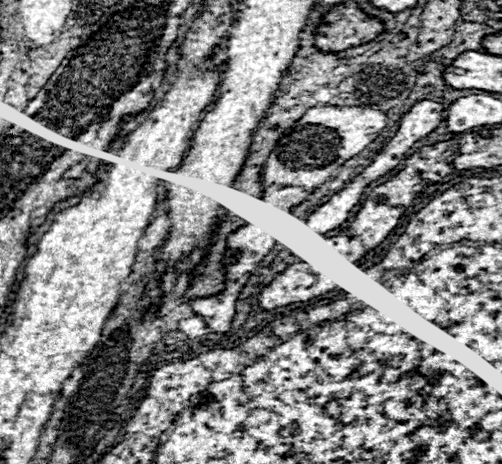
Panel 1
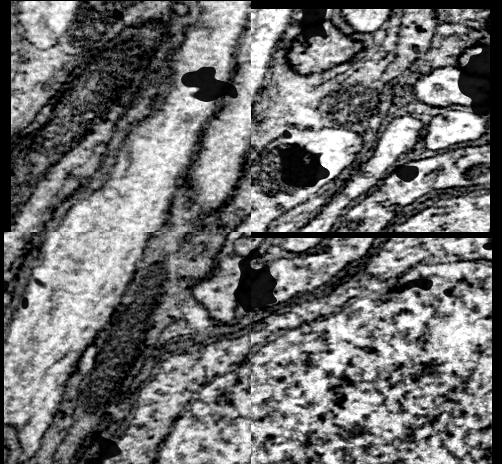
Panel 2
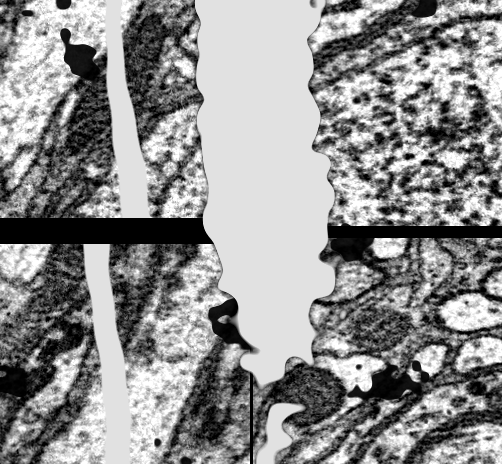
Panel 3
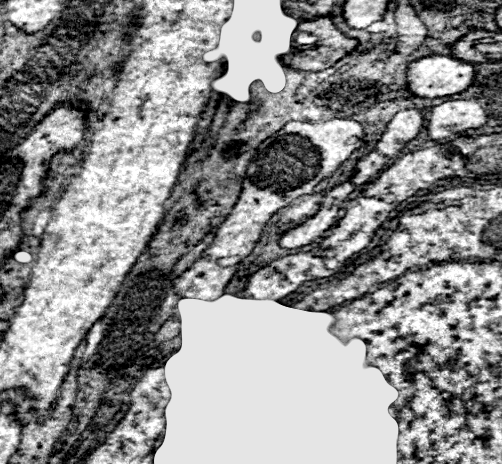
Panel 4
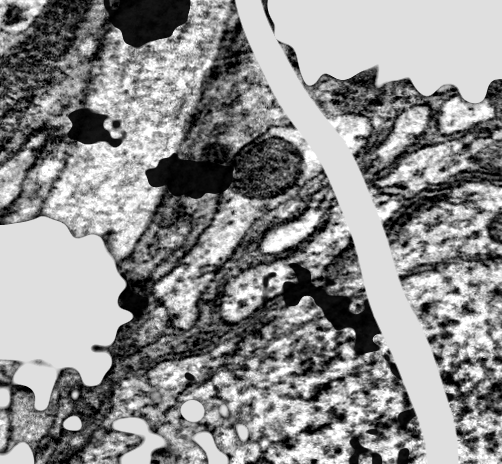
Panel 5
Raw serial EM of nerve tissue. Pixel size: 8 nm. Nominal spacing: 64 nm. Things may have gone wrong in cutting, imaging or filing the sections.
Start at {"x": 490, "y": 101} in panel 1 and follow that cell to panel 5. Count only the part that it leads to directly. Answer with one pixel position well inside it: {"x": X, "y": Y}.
{"x": 464, "y": 111}

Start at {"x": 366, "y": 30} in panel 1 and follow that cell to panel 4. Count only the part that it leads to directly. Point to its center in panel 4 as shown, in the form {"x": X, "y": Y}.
{"x": 332, "y": 45}

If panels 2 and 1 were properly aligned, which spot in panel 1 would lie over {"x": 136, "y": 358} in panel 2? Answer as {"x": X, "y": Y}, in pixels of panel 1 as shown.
{"x": 127, "y": 368}

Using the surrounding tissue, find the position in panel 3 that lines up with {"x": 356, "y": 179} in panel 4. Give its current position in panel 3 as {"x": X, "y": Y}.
{"x": 374, "y": 414}

